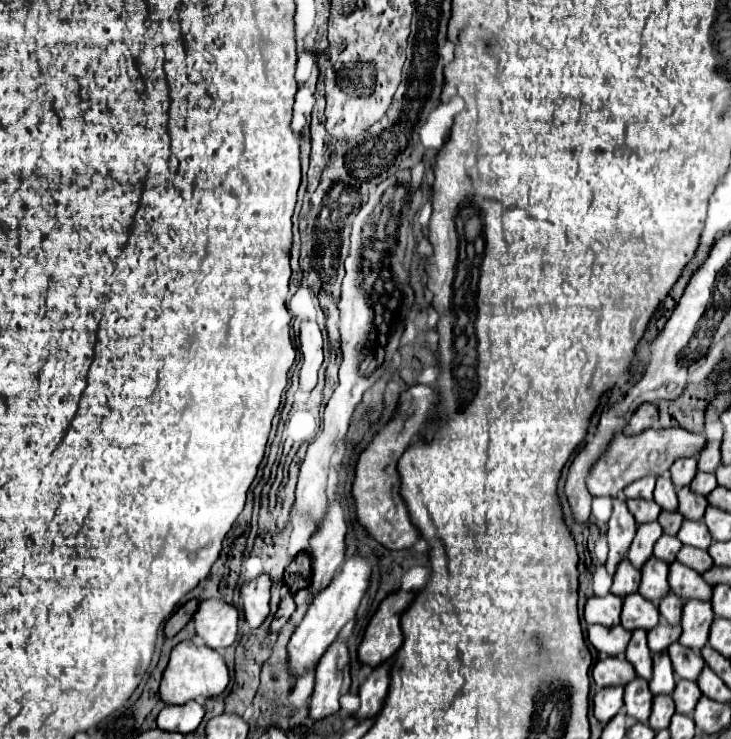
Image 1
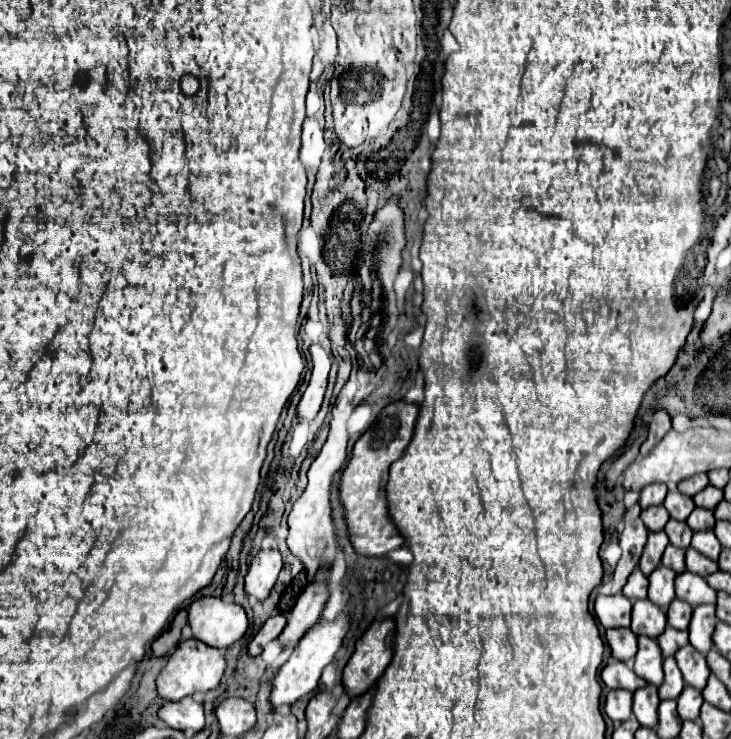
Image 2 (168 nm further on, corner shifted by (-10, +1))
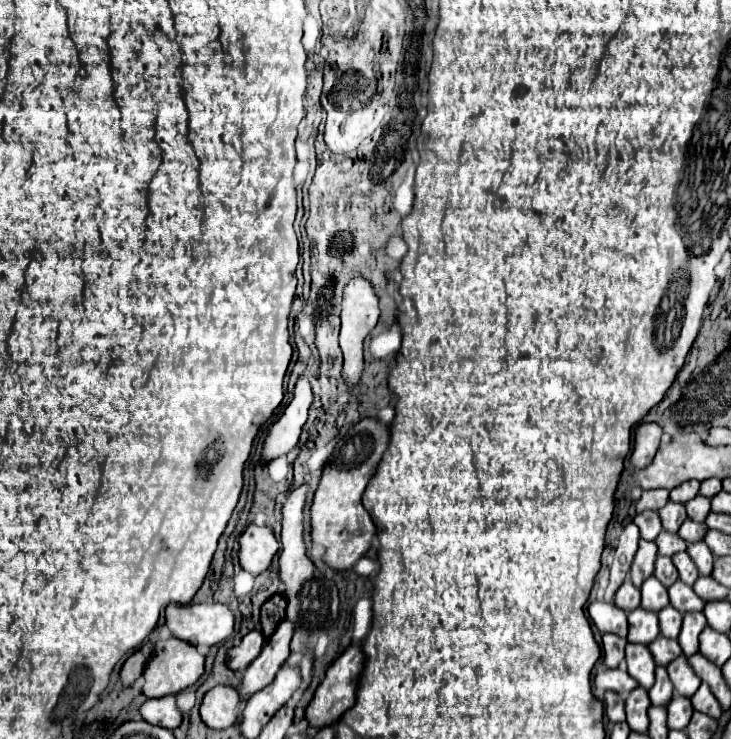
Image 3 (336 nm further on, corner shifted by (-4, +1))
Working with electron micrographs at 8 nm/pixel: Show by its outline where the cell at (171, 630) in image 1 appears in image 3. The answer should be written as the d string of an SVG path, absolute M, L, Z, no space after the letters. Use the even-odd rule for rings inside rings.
M146 644L142 648L138 648L138 652L130 658L130 664L128 660L124 662L122 670L120 670L120 682L122 686L130 686L132 682L136 682L140 676L142 676L142 670L144 670L144 658L152 652L152 644ZM134 660L134 664L132 664Z

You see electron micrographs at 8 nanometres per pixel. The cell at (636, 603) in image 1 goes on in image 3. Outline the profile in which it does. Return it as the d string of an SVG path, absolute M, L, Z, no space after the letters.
M634 610L628 614L628 642L648 646L654 638L658 638L658 616L648 610Z

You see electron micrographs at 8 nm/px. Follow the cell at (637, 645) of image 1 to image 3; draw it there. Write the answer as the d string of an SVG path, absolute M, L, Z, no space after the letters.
M628 644L626 646L626 662L628 662L628 672L630 676L642 686L642 688L650 688L654 684L654 658L648 650L648 646L640 646L640 644Z

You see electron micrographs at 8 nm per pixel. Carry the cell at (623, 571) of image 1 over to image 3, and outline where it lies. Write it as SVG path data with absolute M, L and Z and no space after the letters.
M630 582L622 584L620 590L616 592L614 604L616 604L620 610L624 610L626 614L632 612L632 610L636 610L636 608L640 606L640 590L634 588L634 584L630 584Z

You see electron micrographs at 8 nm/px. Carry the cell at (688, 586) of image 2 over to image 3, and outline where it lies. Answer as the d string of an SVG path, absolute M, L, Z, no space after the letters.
M676 580L670 588L668 588L668 594L670 594L670 604L686 614L686 612L700 612L704 608L704 602L694 594L692 586L686 586L682 580Z

